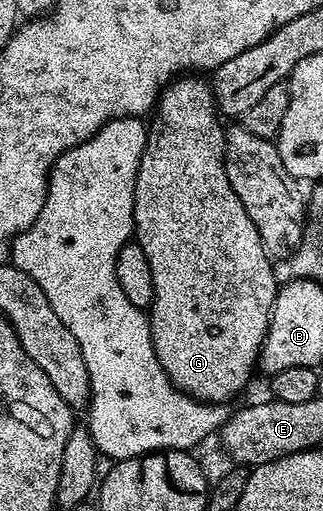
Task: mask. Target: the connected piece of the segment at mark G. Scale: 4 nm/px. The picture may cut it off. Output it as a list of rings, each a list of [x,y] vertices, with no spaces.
[[[179,76],[168,82],[159,96],[159,101],[153,111],[155,119],[149,122],[147,143],[143,149],[143,155],[139,161],[139,171],[135,177],[135,213],[134,241],[149,259],[149,272],[153,278],[153,292],[155,295],[149,307],[151,320],[151,339],[153,348],[157,354],[157,360],[161,362],[161,368],[165,370],[171,383],[179,390],[184,390],[190,398],[197,398],[200,402],[212,404],[230,403],[234,394],[239,394],[247,386],[251,373],[256,373],[259,361],[259,347],[263,345],[267,335],[267,319],[275,303],[275,291],[277,283],[274,278],[273,259],[263,247],[261,236],[249,220],[249,212],[245,212],[245,204],[237,200],[237,192],[229,184],[227,175],[227,136],[225,126],[222,126],[221,115],[215,104],[215,95],[211,92],[211,83],[203,76]]]

